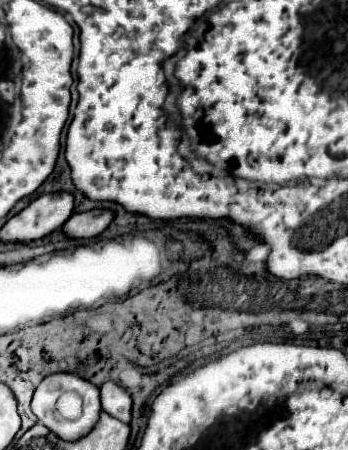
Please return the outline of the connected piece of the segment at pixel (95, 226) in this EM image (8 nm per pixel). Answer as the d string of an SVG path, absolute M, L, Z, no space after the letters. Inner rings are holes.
M106 209L74 213L66 219L60 231L70 239L92 239L92 237L98 237L110 225L112 217L114 213Z

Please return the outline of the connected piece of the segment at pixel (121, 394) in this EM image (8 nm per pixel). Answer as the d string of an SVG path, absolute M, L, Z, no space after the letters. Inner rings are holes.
M114 381L102 383L100 393L102 393L102 409L112 417L130 423L130 409L132 409L130 393Z

